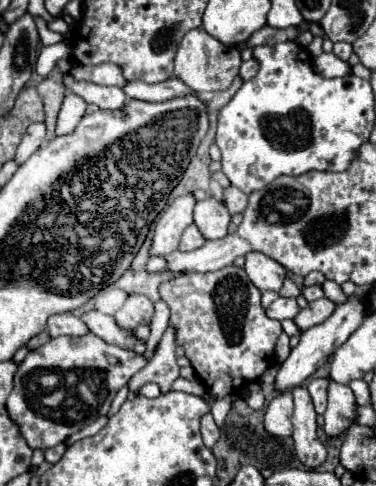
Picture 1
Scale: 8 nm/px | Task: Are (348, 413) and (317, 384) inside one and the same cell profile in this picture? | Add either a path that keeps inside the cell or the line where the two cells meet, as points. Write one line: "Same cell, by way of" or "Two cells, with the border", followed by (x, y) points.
Two cells, with the border (323, 415), (325, 409), (327, 408), (328, 386), (330, 385), (331, 381)

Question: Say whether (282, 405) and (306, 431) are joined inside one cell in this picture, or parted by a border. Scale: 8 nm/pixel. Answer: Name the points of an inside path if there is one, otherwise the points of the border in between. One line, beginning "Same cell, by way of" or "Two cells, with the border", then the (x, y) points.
Two cells, with the border (290, 390), (293, 394), (294, 403), (294, 413), (292, 416), (293, 434), (291, 435), (291, 437)

